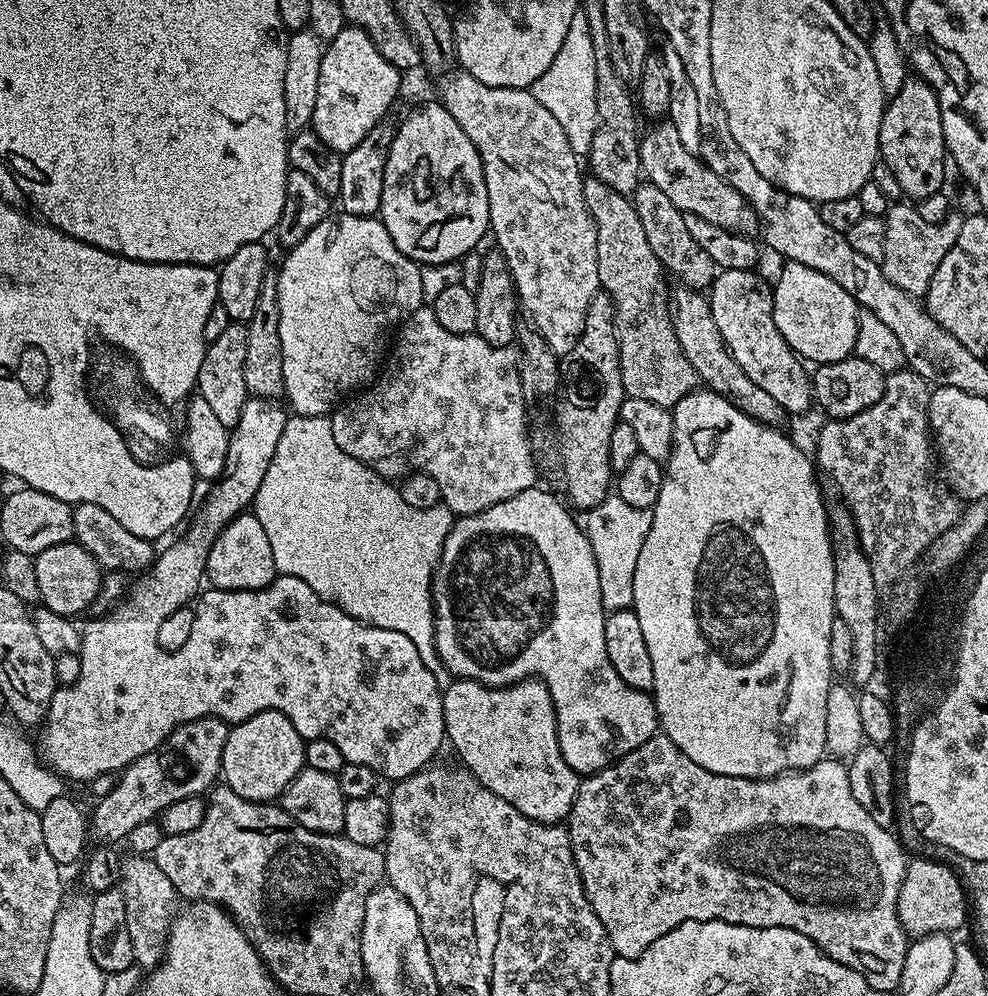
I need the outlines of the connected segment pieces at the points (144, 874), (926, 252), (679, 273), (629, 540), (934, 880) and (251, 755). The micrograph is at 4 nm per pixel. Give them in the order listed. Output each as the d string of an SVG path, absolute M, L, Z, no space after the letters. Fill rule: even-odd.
M128 854L120 864L120 892L126 898L126 927L130 934L130 946L134 946L134 958L136 964L144 970L151 970L164 959L164 952L168 949L168 935L172 929L172 921L177 915L178 897L170 878L158 870L155 859L144 854Z
M903 203L889 204L882 217L884 226L884 241L882 242L882 262L878 265L884 280L898 294L902 294L905 302L923 301L926 294L926 286L930 286L930 278L934 278L934 270L938 270L938 262L946 258L946 250L950 250L953 233L945 228L930 226L930 222L917 212L912 206L905 206Z
M642 182L631 193L630 199L636 205L638 218L642 218L642 230L646 230L646 238L650 241L650 246L654 254L663 262L667 271L677 280L680 279L683 287L696 292L705 297L711 297L712 291L718 286L720 264L698 246L698 242L690 235L690 230L686 230L684 221L684 209L677 206L674 198L662 190L655 182ZM676 276L677 278L676 278Z
M609 494L601 504L587 509L588 521L583 521L582 527L594 550L594 562L598 562L598 590L602 590L605 613L631 608L634 602L634 570L642 542L646 542L646 534L650 534L652 514L653 509L630 506L615 494Z
M927 858L909 859L896 903L896 917L909 937L919 938L935 932L955 933L955 928L963 924L965 927L969 916L970 905L964 895L964 886L947 864Z
M274 710L259 712L240 724L231 725L220 763L223 783L247 800L275 801L305 767L305 743L304 737L294 730L290 718Z

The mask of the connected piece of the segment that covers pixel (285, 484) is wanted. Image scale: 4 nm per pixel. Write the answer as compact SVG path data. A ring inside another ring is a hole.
M292 414L289 415L286 426L282 430L282 438L278 438L278 450L274 450L274 458L270 458L270 467L266 469L266 478L262 478L262 486L258 486L258 494L254 501L254 514L258 518L258 522L262 522L266 534L270 538L270 550L274 553L274 566L279 575L302 578L302 582L306 582L306 586L310 586L310 590L314 590L314 594L336 604L346 614L350 614L356 620L361 620L364 624L370 624L373 628L381 628L382 630L398 630L398 634L406 634L406 638L410 638L410 642L414 642L414 647L418 649L418 655L422 658L422 662L428 667L430 674L434 674L438 686L443 690L452 683L454 677L441 664L440 656L436 653L432 576L436 573L436 564L440 561L442 546L452 529L454 514L442 502L430 506L429 509L414 509L409 503L402 500L400 489L395 483L393 485L387 484L383 479L385 479L383 475L378 474L372 468L367 468L362 462L358 462L358 458L350 458L350 454L346 454L342 450L342 446L338 446L338 442L334 442L334 430L328 416Z

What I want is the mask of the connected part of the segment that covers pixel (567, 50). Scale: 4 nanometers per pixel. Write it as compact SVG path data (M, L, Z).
M577 10L570 21L570 30L566 30L566 42L562 42L562 50L554 54L554 62L530 86L530 91L554 118L558 118L558 126L566 130L566 138L576 155L587 157L590 142L594 142L598 102L594 90L594 42L590 38L590 26L586 23L586 14Z

